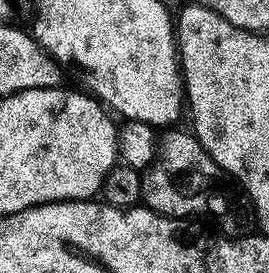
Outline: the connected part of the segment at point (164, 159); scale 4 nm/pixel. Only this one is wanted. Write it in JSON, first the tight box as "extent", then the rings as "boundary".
{"extent":[143,130,222,218],"boundary":[[[168,130],[159,137],[156,161],[144,176],[143,203],[152,211],[173,218],[185,218],[200,212],[216,192],[222,173],[210,154],[191,131]]]}

